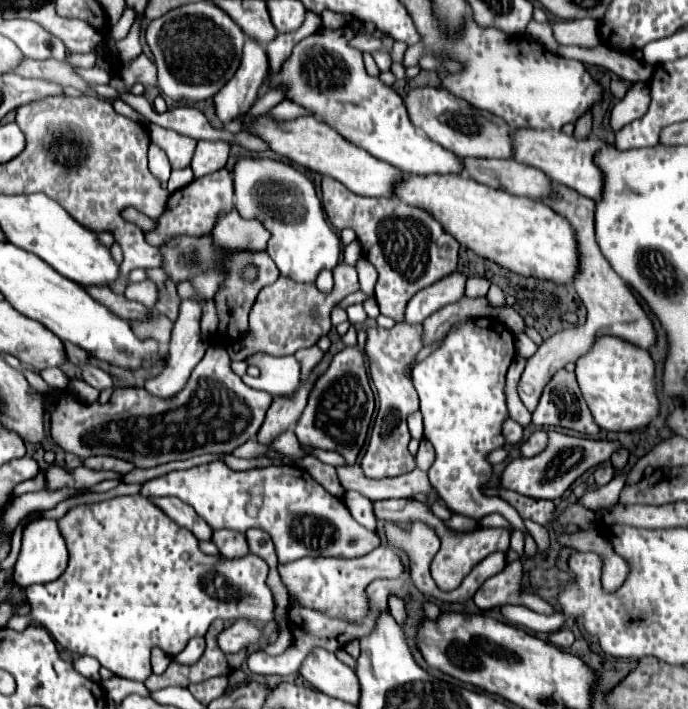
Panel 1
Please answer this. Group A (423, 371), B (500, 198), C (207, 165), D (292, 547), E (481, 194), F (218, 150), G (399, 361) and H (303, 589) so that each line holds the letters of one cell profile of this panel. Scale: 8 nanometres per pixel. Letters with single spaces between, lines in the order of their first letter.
A
B E
C F
D
G
H

